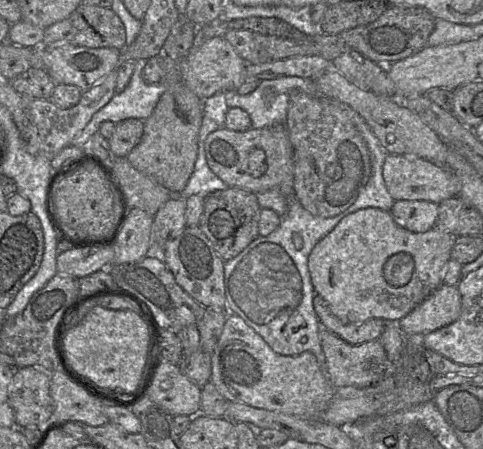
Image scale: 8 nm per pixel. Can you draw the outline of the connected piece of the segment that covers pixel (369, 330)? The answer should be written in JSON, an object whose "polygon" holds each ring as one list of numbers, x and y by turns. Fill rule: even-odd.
{"polygon":[[317,294,314,296,313,305,322,328,329,330,330,332,334,333,335,335,339,336,341,339,352,345,359,345,365,342,379,339,386,328,386,321,392,321,384,319,369,319,361,323,350,323,349,321,344,321,336,316,330,310,330,307,326,300]]}

